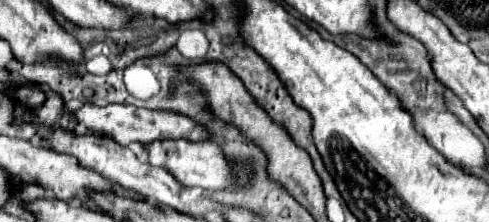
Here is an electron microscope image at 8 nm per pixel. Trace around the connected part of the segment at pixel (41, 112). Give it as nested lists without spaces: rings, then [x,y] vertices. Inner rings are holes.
[[[54,91],[46,93],[46,103],[40,109],[36,109],[34,115],[38,121],[42,121],[46,125],[58,123],[62,129],[74,129],[76,127],[74,117],[70,117],[70,113],[66,113],[66,109],[64,109],[62,97]]]

